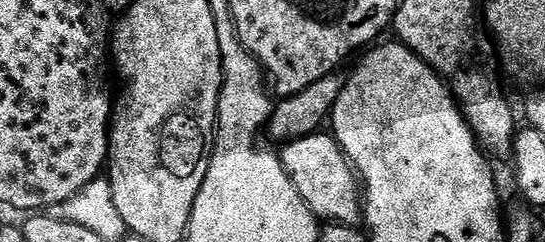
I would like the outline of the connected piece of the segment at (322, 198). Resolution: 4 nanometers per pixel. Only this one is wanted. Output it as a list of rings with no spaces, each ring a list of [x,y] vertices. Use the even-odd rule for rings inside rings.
[[[314,133],[301,139],[291,139],[279,151],[281,164],[295,185],[299,197],[318,220],[358,226],[363,219],[363,187],[345,152],[332,134]]]

